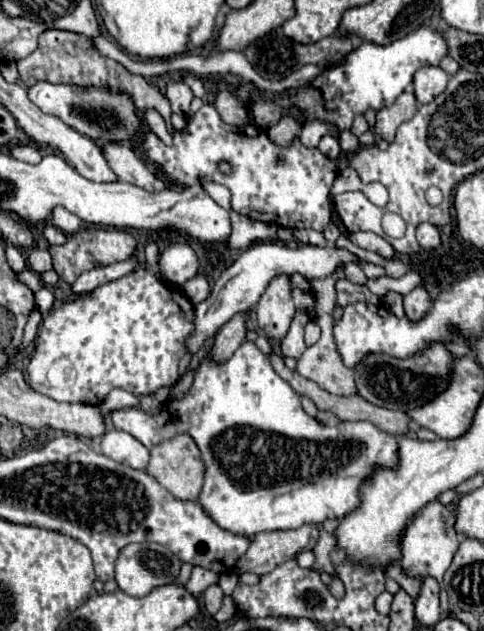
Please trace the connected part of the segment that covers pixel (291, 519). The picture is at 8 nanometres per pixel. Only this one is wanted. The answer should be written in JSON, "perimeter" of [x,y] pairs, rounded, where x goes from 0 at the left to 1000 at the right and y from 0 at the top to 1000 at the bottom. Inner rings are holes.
{"perimeter":[[[502,542],[486,561],[469,571],[469,574],[440,574],[432,564],[424,564],[403,590],[399,590],[399,609],[390,615],[390,621],[382,628],[374,628],[370,634],[345,634],[333,650],[324,656],[304,656],[291,647],[258,647],[258,650],[242,650],[229,656],[229,666],[238,672],[242,681],[267,685],[271,691],[279,691],[287,700],[295,700],[308,713],[320,704],[333,704],[337,697],[353,697],[370,688],[386,688],[403,697],[411,716],[415,716],[415,729],[424,735],[424,761],[419,761],[419,777],[407,789],[407,799],[428,811],[428,818],[436,818],[436,824],[444,830],[452,830],[452,837],[490,846],[490,849],[523,849],[531,843],[548,843],[548,840],[601,840],[601,837],[618,837],[626,830],[655,830],[655,827],[671,827],[680,821],[709,821],[713,815],[721,815],[725,808],[733,808],[742,802],[742,770],[750,764],[750,758],[758,751],[771,748],[775,739],[812,739],[816,735],[816,719],[820,719],[820,691],[800,688],[791,681],[783,681],[779,675],[771,675],[767,669],[705,669],[700,675],[667,675],[659,666],[651,666],[647,659],[638,659],[626,647],[622,647],[622,634],[614,628],[614,621],[601,615],[601,609],[593,609],[581,596],[572,596],[572,590],[560,583],[556,567],[523,545],[523,542]]]}

